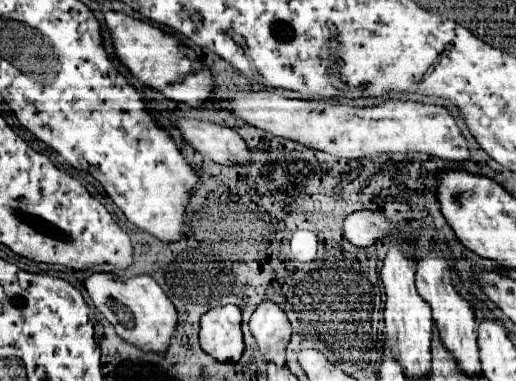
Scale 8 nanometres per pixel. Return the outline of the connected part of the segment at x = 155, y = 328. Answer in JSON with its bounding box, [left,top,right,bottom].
[85,272,177,350]

